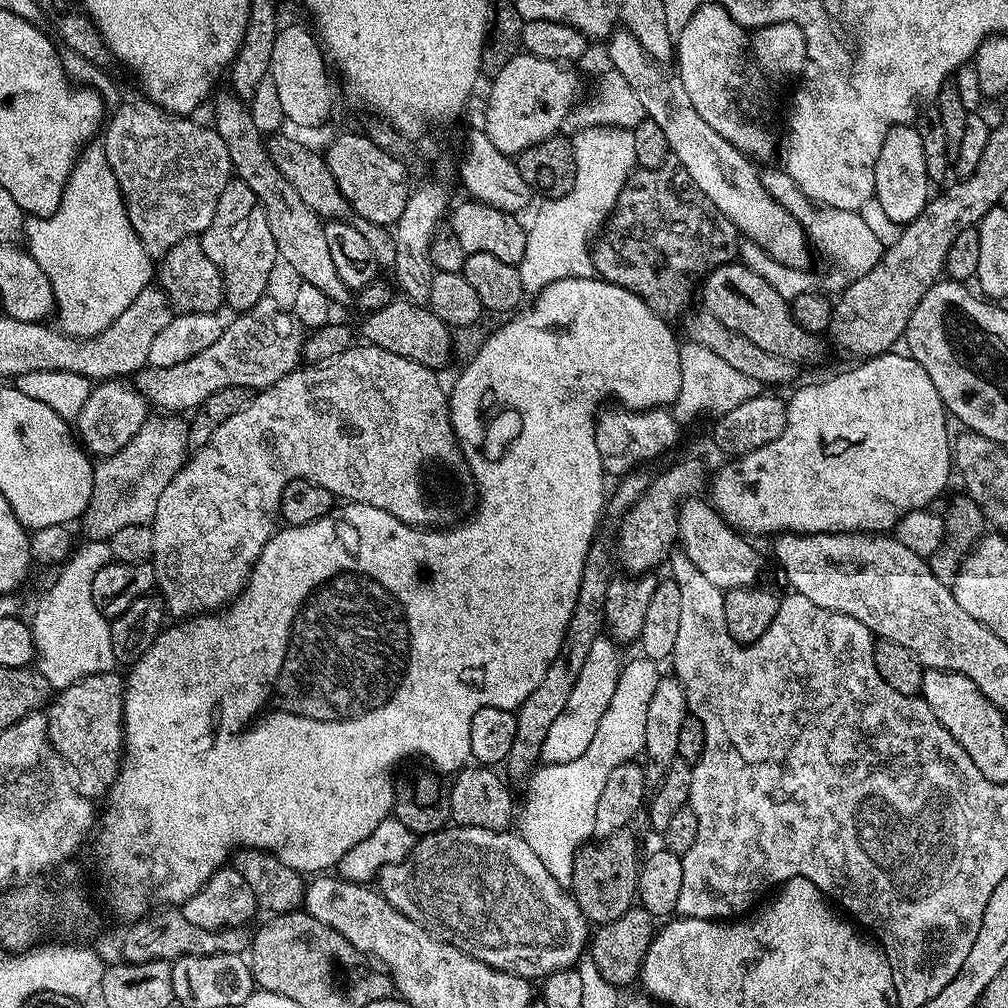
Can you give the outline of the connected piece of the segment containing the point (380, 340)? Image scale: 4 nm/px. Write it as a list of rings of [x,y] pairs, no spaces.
[[[394,298],[386,306],[382,306],[382,310],[374,310],[367,313],[363,320],[363,339],[382,350],[390,350],[390,354],[402,354],[402,358],[410,358],[414,362],[418,362],[420,365],[425,365],[433,370],[441,370],[440,368],[444,367],[452,356],[453,333],[448,325],[442,322],[442,318],[438,318],[426,306],[419,307],[405,298]]]

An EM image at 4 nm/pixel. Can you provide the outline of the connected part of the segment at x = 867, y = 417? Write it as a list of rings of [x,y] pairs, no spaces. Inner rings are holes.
[[[889,350],[883,356],[874,356],[865,359],[857,368],[849,372],[840,372],[829,380],[820,380],[817,384],[804,384],[791,397],[787,397],[786,426],[778,438],[750,450],[744,456],[729,459],[717,470],[716,476],[711,477],[710,503],[725,520],[744,534],[755,534],[767,537],[769,534],[783,534],[795,532],[862,532],[865,534],[884,534],[895,529],[907,512],[919,508],[928,508],[931,500],[940,496],[940,491],[948,484],[948,479],[954,476],[954,461],[952,458],[953,441],[948,440],[948,420],[942,398],[938,398],[938,390],[934,390],[934,382],[930,382],[930,374],[918,366],[918,362],[907,354]]]

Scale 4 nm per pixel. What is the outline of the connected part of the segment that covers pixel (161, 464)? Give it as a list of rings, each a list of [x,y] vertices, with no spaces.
[[[168,414],[145,420],[122,450],[105,456],[94,468],[94,490],[82,517],[88,540],[111,540],[122,526],[151,525],[158,510],[158,498],[184,466],[189,455],[185,425]]]

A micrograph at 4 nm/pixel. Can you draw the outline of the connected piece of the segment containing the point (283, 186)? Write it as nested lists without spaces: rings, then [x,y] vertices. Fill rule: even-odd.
[[[225,90],[217,91],[212,104],[212,120],[217,134],[225,140],[226,149],[229,150],[229,161],[234,169],[235,179],[241,180],[260,199],[262,210],[266,214],[266,222],[270,222],[270,234],[274,234],[276,255],[284,260],[300,275],[299,279],[305,284],[314,286],[326,294],[326,298],[333,305],[349,303],[350,290],[342,278],[338,278],[338,270],[334,270],[334,262],[330,259],[330,249],[326,243],[325,221],[298,195],[298,190],[286,182],[286,177],[268,153],[265,137],[254,126],[254,118],[250,118],[247,103],[241,100],[235,92]]]

